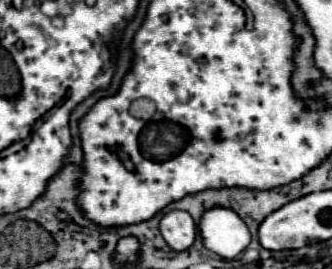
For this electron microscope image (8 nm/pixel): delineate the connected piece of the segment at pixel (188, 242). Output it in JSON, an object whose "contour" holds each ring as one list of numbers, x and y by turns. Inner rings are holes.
{"contour":[[169,211,163,215,159,229,173,251,189,249,197,235,197,225,187,211]]}

